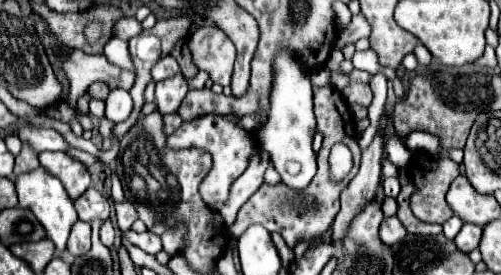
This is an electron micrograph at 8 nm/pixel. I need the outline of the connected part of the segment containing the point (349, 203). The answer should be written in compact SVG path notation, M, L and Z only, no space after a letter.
M381 118L381 130L375 136L375 140L371 142L371 146L367 150L363 150L363 158L361 158L361 168L357 172L357 176L347 184L347 188L340 194L340 210L332 224L333 242L341 242L347 236L347 230L351 226L351 220L369 204L377 198L377 190L379 190L379 182L381 182L381 158L383 158L383 140L381 140L381 132L385 128L387 118Z

